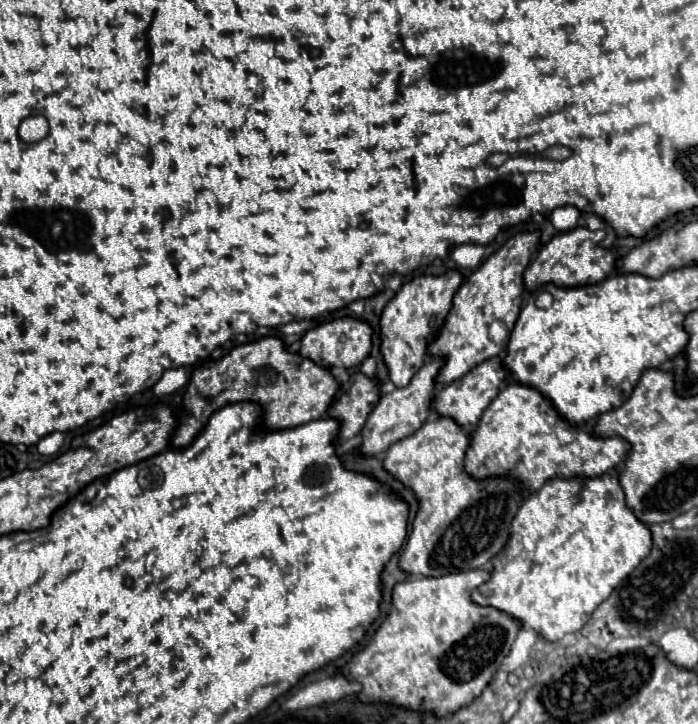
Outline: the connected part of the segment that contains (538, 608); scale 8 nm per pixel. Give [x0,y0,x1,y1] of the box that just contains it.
[471,474,651,642]

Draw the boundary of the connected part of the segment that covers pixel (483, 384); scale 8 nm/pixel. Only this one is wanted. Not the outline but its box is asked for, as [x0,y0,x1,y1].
[435,358,509,428]

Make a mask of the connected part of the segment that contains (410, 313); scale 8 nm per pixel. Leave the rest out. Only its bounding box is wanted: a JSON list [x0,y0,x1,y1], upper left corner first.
[379,270,463,388]

